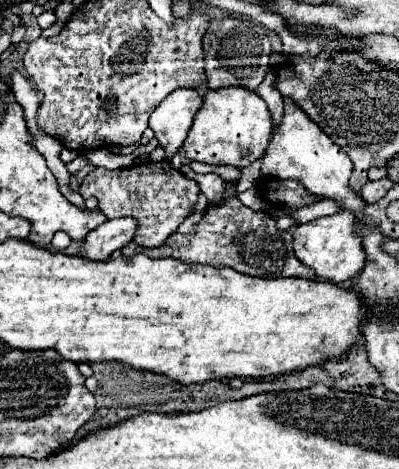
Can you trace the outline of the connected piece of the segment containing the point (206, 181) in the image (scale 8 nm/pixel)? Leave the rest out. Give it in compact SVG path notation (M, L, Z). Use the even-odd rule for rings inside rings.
M189 164L183 165L180 171L187 178L198 182L202 194L206 194L208 200L220 200L220 198L222 198L226 182L224 182L220 176L216 176L216 174L202 174L202 176L200 176L200 174L194 173Z

